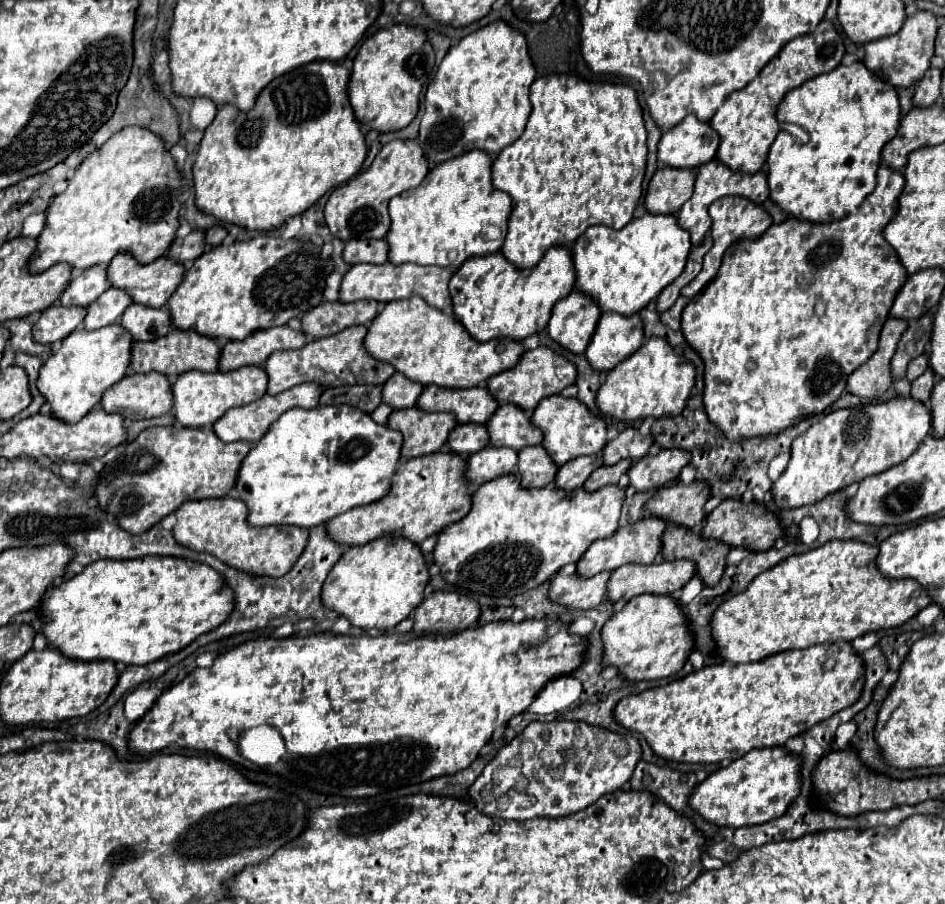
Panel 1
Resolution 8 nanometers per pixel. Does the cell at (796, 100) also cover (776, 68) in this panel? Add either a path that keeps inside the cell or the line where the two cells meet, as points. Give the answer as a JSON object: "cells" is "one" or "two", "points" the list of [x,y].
{"cells":"two","points":[[781,125],[777,119],[777,111],[787,93],[804,85],[805,81],[813,80],[823,73],[833,71],[833,69],[836,69],[841,64]]}

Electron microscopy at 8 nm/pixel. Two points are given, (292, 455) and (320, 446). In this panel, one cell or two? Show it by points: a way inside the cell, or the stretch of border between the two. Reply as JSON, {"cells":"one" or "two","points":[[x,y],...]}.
{"cells":"one","points":[[299,446]]}

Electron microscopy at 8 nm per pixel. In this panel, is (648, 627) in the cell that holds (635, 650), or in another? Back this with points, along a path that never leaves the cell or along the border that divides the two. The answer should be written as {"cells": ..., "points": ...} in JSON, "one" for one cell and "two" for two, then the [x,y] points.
{"cells":"one","points":[[648,652]]}

